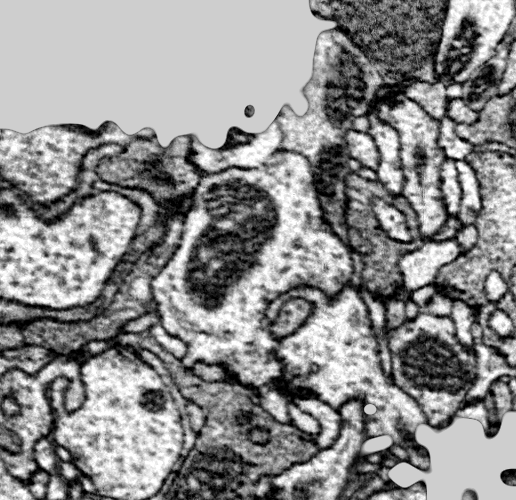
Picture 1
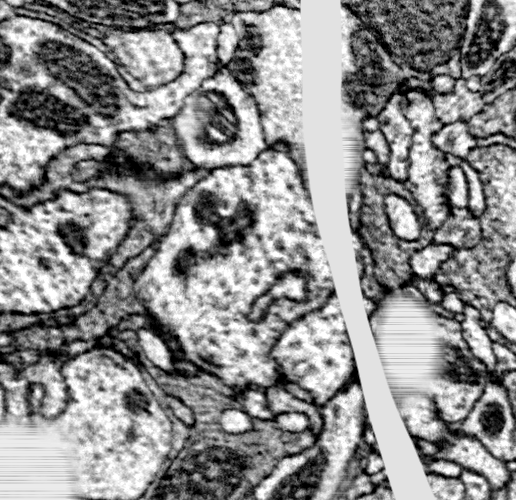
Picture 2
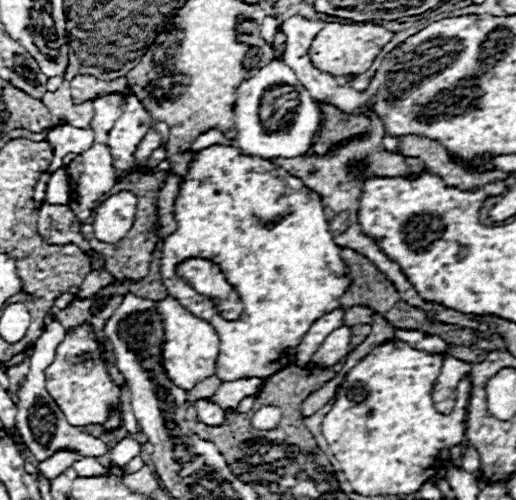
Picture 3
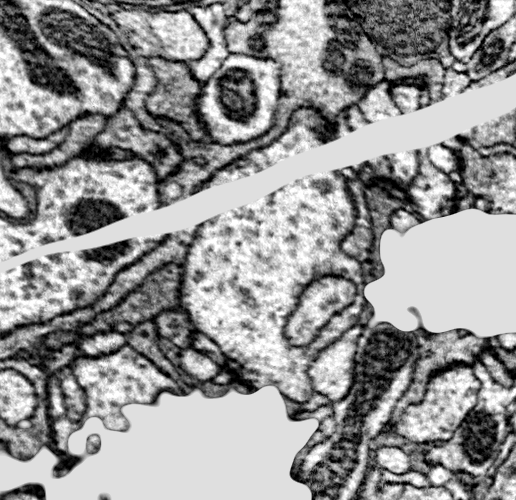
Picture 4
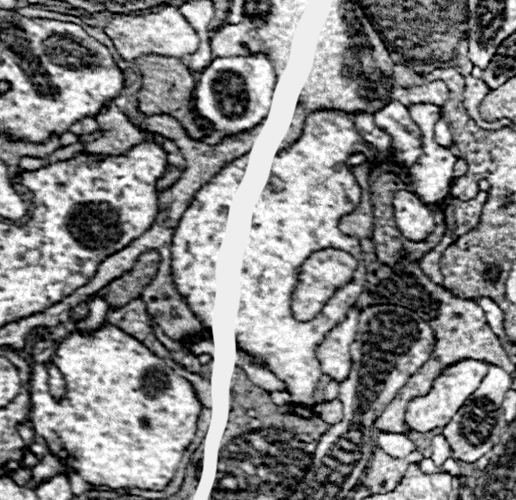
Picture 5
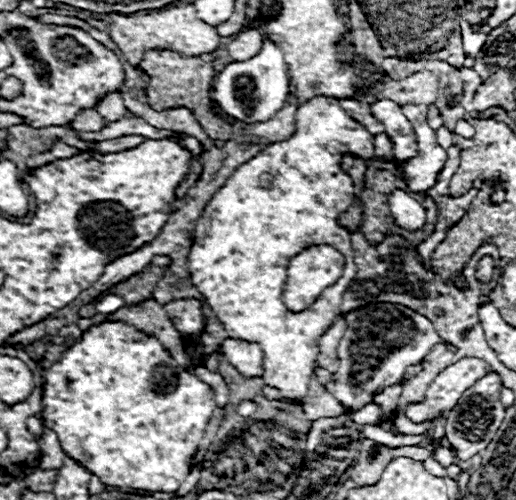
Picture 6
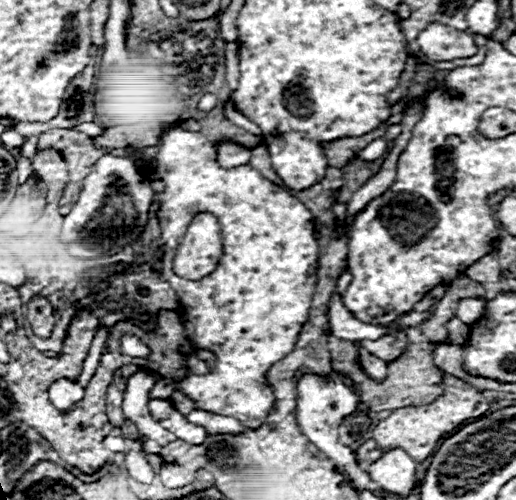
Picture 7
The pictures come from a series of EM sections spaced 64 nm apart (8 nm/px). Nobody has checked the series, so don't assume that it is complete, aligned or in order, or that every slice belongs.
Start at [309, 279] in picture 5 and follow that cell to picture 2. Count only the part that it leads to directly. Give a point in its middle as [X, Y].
[292, 286]

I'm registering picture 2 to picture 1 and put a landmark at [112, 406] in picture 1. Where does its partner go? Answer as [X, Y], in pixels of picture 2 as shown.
[94, 410]

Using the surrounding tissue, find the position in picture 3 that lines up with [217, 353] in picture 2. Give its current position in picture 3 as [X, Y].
[276, 349]

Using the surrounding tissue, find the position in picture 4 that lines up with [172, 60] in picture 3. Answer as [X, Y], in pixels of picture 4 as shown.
[338, 46]

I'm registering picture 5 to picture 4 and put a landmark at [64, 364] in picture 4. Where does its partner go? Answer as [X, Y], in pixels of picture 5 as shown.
[49, 353]

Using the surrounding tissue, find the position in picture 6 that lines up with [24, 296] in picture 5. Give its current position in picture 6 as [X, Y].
[33, 298]

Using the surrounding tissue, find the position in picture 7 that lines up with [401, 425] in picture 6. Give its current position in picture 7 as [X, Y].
[59, 143]

